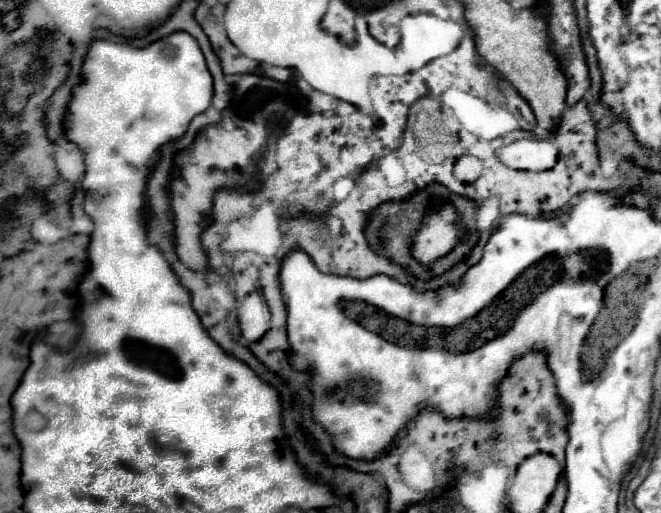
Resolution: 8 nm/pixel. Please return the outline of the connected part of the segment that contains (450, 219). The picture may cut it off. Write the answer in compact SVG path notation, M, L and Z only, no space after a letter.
M445 205L439 211L431 211L421 225L421 231L413 241L413 257L421 263L431 263L437 257L449 253L461 237L459 219L453 205Z

